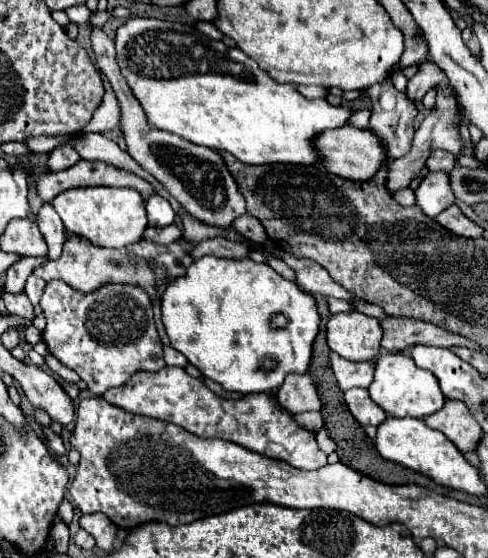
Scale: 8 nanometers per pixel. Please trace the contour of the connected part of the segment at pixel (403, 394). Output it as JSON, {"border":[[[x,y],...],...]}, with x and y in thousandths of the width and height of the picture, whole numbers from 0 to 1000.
{"border":[[[791,634],[770,649],[766,685],[758,688],[758,710],[762,717],[795,742],[811,749],[844,746],[844,749],[873,749],[889,738],[898,738],[914,713],[906,710],[906,699],[898,695],[898,681],[881,674],[869,659],[857,659],[840,638],[828,634]]]}

